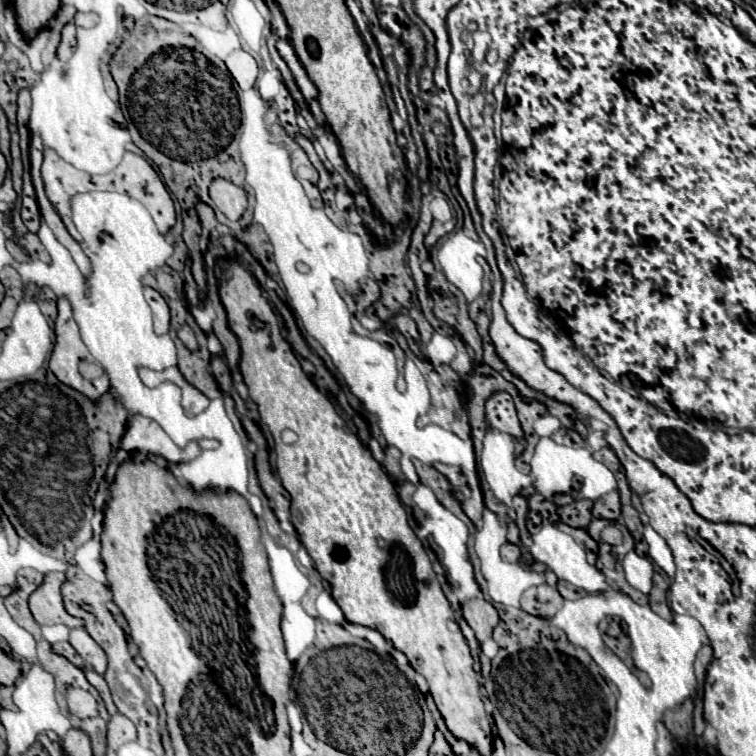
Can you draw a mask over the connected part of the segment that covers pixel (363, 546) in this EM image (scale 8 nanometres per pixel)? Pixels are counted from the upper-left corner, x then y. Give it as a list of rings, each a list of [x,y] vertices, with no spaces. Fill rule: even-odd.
[[[237,259],[229,261],[227,271],[221,277],[221,303],[227,311],[229,327],[237,335],[241,345],[241,373],[245,385],[249,387],[249,397],[259,405],[261,421],[269,427],[275,453],[277,453],[277,473],[283,487],[291,495],[291,523],[295,525],[301,543],[311,555],[315,569],[323,579],[331,583],[333,599],[345,613],[349,623],[365,625],[377,629],[387,641],[391,641],[399,651],[403,651],[413,665],[429,683],[429,693],[433,695],[445,725],[449,731],[475,745],[481,755],[491,753],[491,723],[485,713],[477,673],[473,671],[473,659],[469,645],[453,617],[451,605],[441,591],[431,561],[407,523],[407,509],[399,499],[397,487],[379,461],[371,455],[359,437],[345,425],[341,415],[335,411],[333,403],[321,395],[311,377],[301,369],[293,347],[281,335],[277,317],[255,283],[253,273]],[[291,429],[297,433],[297,443],[281,443],[281,433]]]

